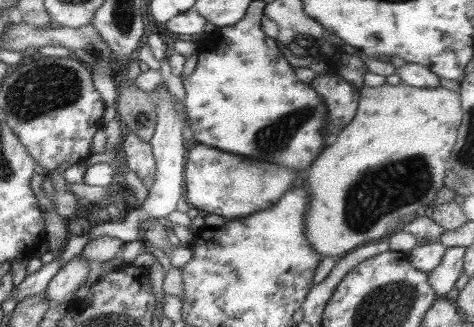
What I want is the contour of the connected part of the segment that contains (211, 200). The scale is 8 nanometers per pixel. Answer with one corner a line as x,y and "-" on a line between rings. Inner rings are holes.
192,143
187,150
184,186
187,187
187,201
192,208
198,209
203,215
215,213
229,219
229,217
245,217
275,207
283,195
292,189
293,181
299,177
299,172
273,163
261,163
251,157
223,153
204,143

